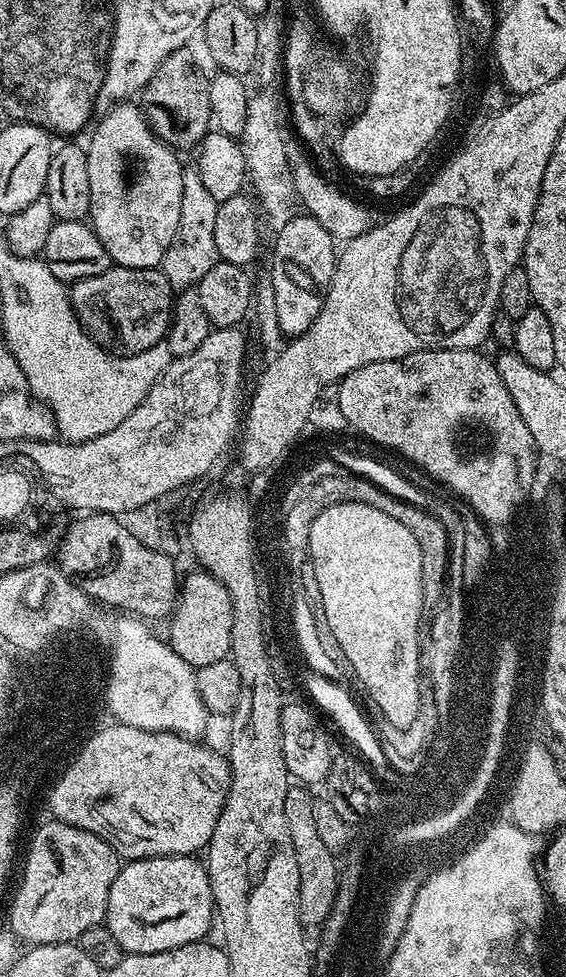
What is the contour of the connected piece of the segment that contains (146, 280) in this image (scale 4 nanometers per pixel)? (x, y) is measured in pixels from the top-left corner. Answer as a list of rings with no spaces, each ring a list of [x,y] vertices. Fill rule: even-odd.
[[[110,266],[94,278],[75,281],[74,307],[81,324],[97,344],[120,354],[150,350],[168,335],[174,307],[174,291],[160,268]]]

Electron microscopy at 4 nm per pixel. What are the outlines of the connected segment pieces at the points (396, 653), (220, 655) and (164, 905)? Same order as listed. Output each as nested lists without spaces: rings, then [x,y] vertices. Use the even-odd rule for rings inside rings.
[[[346,502],[340,505],[327,505],[320,508],[320,513],[314,518],[309,528],[308,561],[310,565],[310,576],[316,579],[316,588],[320,591],[318,595],[318,608],[323,612],[323,623],[328,624],[326,630],[328,636],[338,638],[338,646],[342,646],[342,654],[347,667],[352,667],[354,675],[360,679],[360,688],[366,696],[372,692],[372,696],[379,702],[380,708],[388,711],[388,717],[394,718],[395,723],[405,723],[406,718],[412,717],[414,710],[414,678],[418,675],[416,668],[416,645],[420,642],[420,622],[424,615],[424,603],[422,602],[422,550],[418,550],[418,542],[398,518],[390,518],[382,510],[374,510],[374,506],[366,506],[362,502]]]
[[[195,570],[188,577],[183,577],[178,588],[178,599],[175,608],[170,613],[172,625],[168,628],[167,643],[172,645],[174,654],[182,658],[182,662],[191,668],[198,669],[210,666],[210,662],[222,662],[229,659],[232,651],[230,634],[232,633],[232,599],[209,572]]]
[[[148,856],[144,860],[129,860],[121,867],[108,895],[106,927],[122,946],[125,954],[158,954],[162,950],[174,950],[178,946],[194,944],[214,928],[214,905],[208,881],[208,870],[191,856]]]

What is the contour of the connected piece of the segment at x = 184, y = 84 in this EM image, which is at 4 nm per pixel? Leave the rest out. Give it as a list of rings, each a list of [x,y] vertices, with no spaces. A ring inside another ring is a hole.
[[[187,47],[174,50],[174,54],[170,54],[162,66],[158,66],[154,78],[150,78],[142,93],[144,119],[152,127],[152,133],[173,150],[195,149],[208,135],[212,124],[212,107],[206,80],[200,77],[196,60],[188,51]]]

